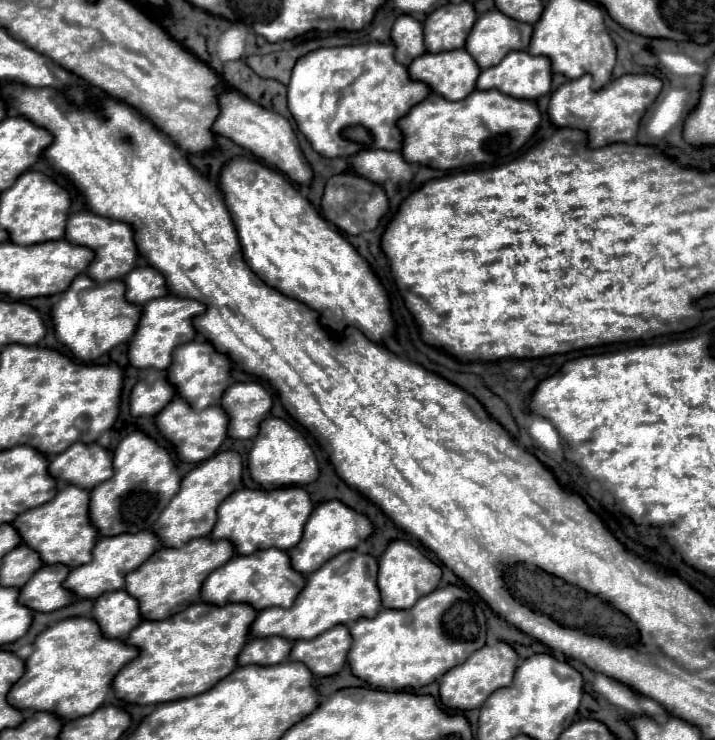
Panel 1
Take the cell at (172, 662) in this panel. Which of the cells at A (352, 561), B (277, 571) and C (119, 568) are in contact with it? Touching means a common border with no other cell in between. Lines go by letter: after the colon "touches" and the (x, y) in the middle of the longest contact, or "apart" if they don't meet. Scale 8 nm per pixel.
A: touches (250, 626)
B: touches (230, 603)
C: apart

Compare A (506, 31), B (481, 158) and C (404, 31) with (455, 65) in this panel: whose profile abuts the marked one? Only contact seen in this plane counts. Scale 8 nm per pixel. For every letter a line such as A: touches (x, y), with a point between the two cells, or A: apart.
A: touches (472, 58)
B: touches (449, 99)
C: touches (416, 58)

